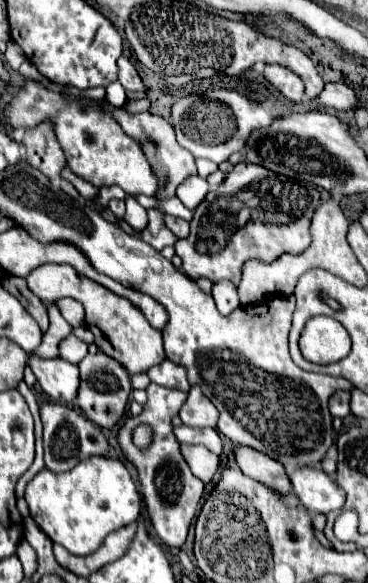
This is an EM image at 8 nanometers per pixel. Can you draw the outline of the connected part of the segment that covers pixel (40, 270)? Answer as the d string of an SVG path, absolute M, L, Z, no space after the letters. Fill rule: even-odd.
M40 265L26 277L26 281L28 281L28 289L44 303L58 301L60 297L74 297L76 301L82 301L86 311L84 323L94 333L96 337L94 343L104 353L118 359L130 373L148 371L152 365L158 365L164 361L162 333L144 319L140 309L136 309L128 299L122 299L112 291L108 291L106 287L87 277L82 277L70 265Z

